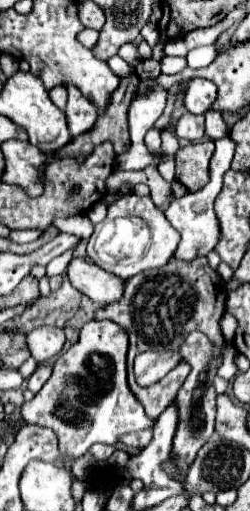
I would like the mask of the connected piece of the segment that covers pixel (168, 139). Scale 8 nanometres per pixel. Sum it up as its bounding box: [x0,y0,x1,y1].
[160,125,180,155]

